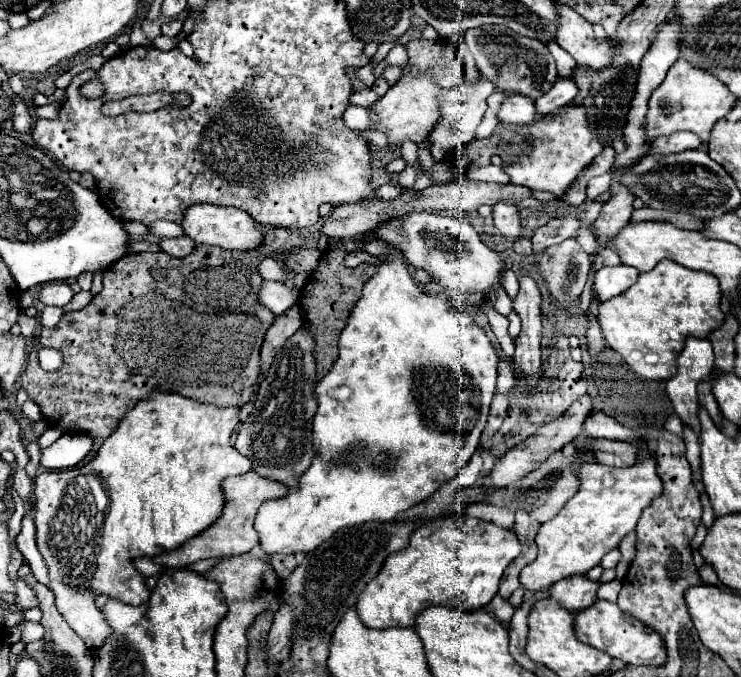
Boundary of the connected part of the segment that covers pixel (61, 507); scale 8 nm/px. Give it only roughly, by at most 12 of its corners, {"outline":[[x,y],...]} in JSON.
{"outline":[[157,392],[33,478],[37,548],[87,648],[137,556],[221,516],[239,408]]}

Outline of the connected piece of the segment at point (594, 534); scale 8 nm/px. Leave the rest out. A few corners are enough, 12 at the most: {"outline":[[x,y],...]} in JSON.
{"outline":[[655,460],[583,464],[541,524],[525,592],[587,574],[663,488]]}

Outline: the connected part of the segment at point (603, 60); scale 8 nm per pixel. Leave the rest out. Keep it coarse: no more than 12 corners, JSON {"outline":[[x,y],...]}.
{"outline":[[557,4],[557,44],[583,68],[613,64],[613,44],[577,12]]}

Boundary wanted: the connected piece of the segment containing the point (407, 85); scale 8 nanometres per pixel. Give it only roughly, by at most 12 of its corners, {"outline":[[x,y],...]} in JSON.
{"outline":[[401,76],[371,110],[389,140],[423,142],[441,118],[439,86]]}

